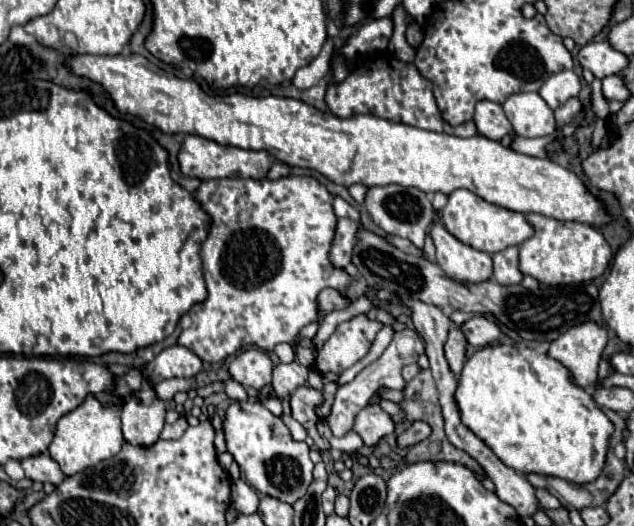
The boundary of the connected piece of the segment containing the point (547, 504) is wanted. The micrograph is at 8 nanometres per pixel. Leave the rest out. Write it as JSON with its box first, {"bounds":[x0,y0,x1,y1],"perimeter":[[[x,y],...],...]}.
{"bounds":[535,489,561,509],"perimeter":[[[537,489],[535,491],[535,497],[539,499],[539,503],[541,503],[543,509],[559,509],[561,507],[559,499],[553,493],[549,493],[547,489]]]}

